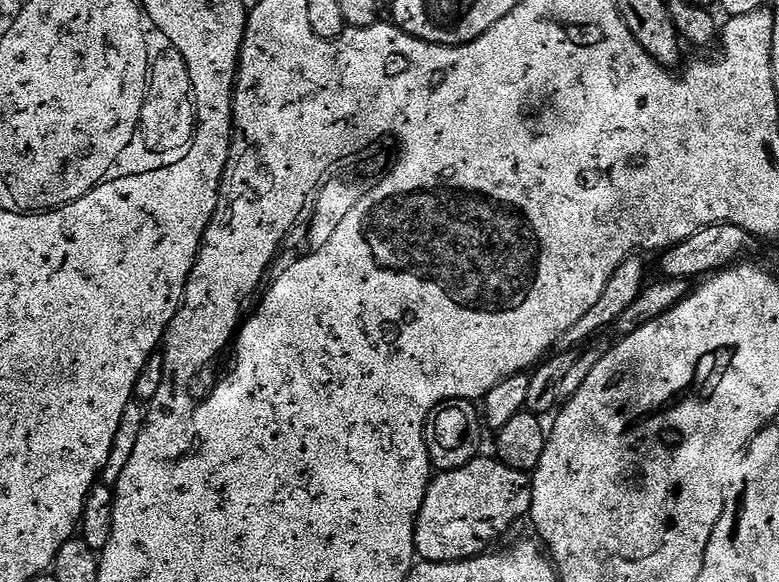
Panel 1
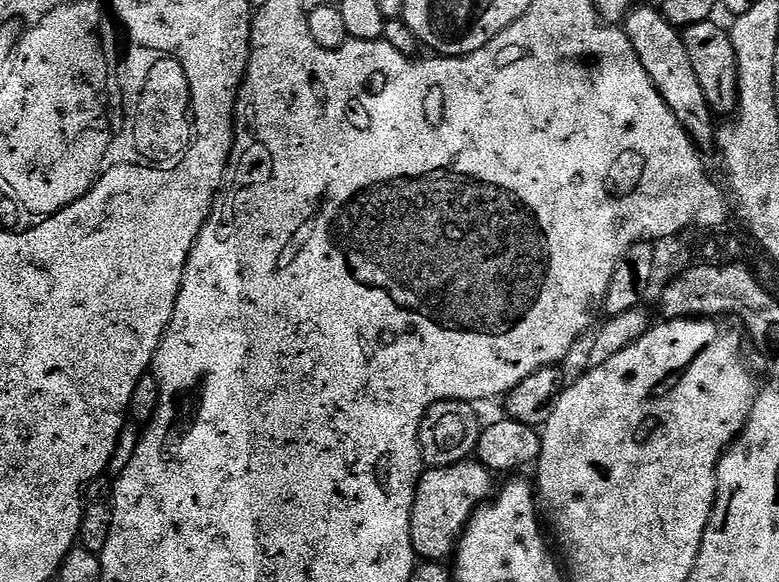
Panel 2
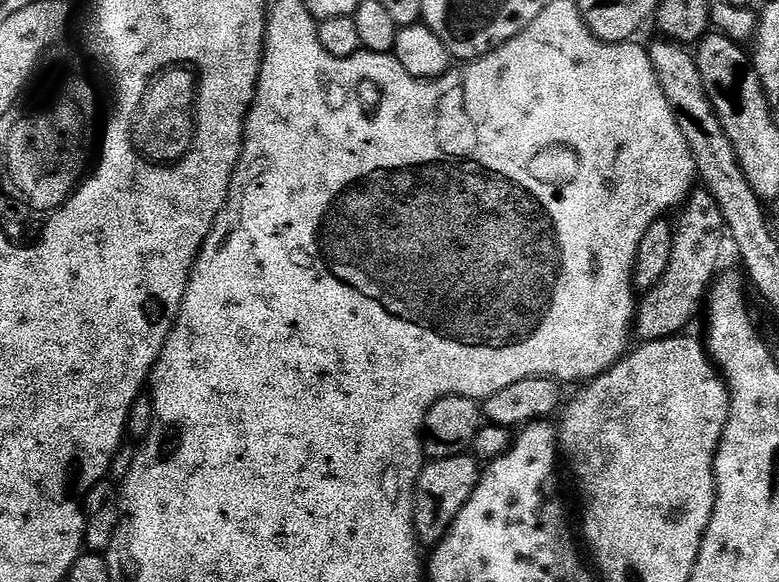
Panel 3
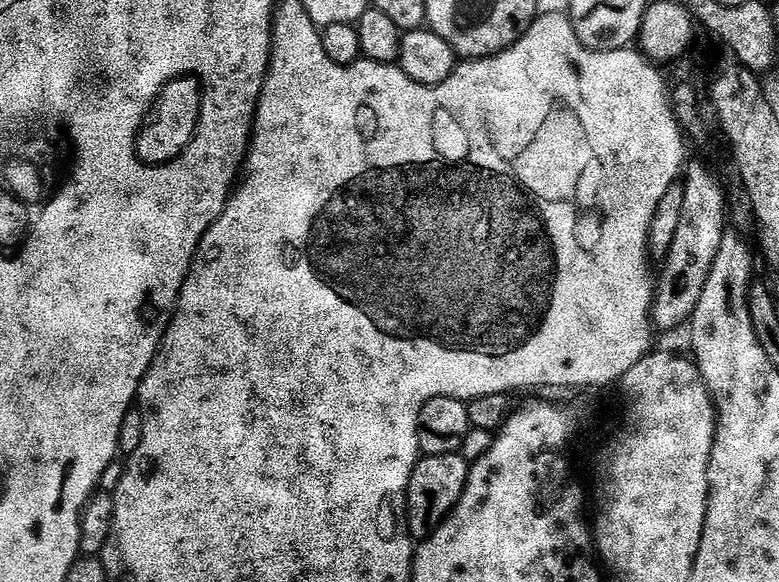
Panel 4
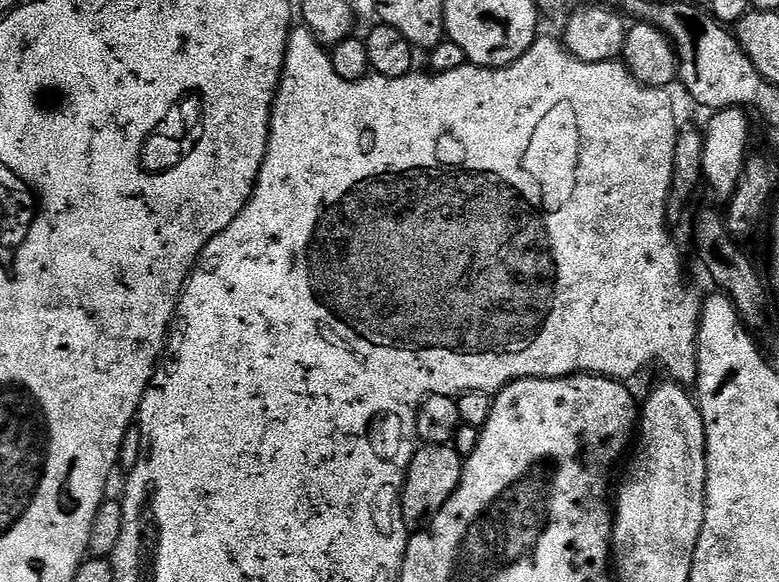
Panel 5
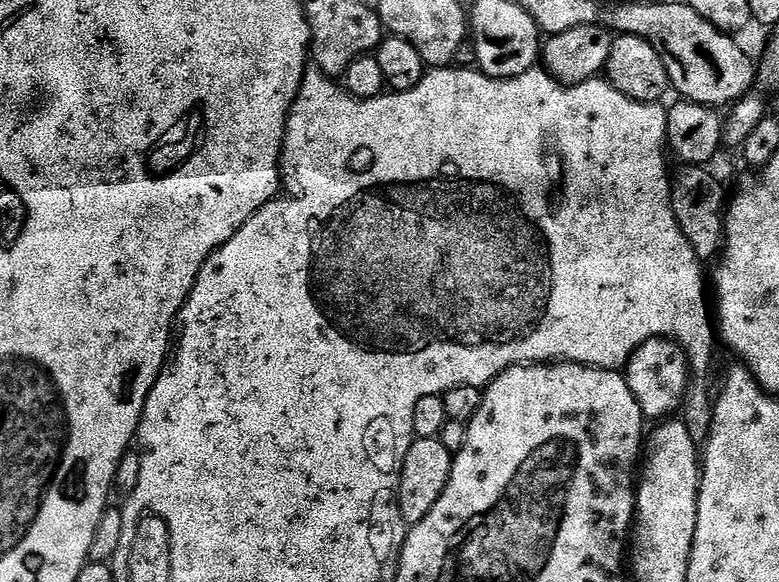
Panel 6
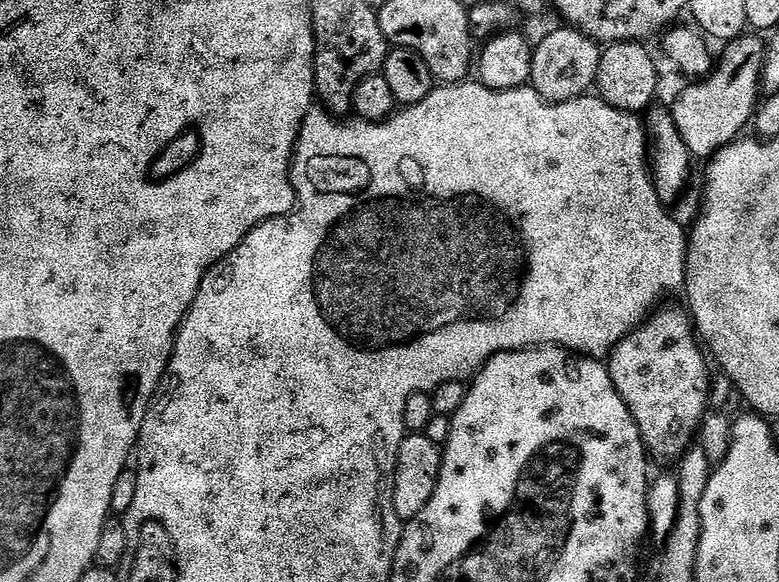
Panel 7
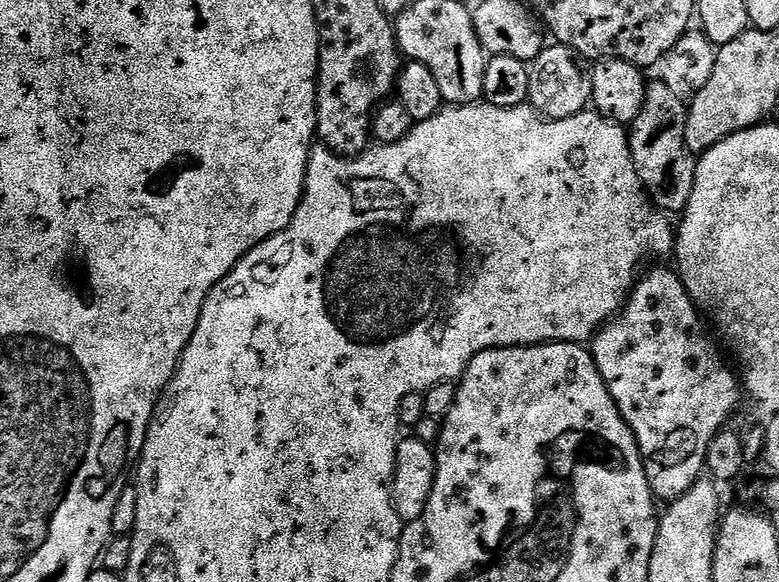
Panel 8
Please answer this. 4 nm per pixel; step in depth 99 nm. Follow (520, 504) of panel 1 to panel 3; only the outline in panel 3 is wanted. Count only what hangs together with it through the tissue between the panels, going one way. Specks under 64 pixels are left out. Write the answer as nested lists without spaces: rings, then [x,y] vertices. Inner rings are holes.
[[[461,454],[441,460],[429,459],[420,469],[412,501],[412,522],[416,526],[416,538],[421,545],[439,544],[448,532],[448,527],[454,522],[454,518],[458,518],[462,506],[466,506],[470,494],[474,494],[480,481],[481,471],[481,465],[471,454]]]

